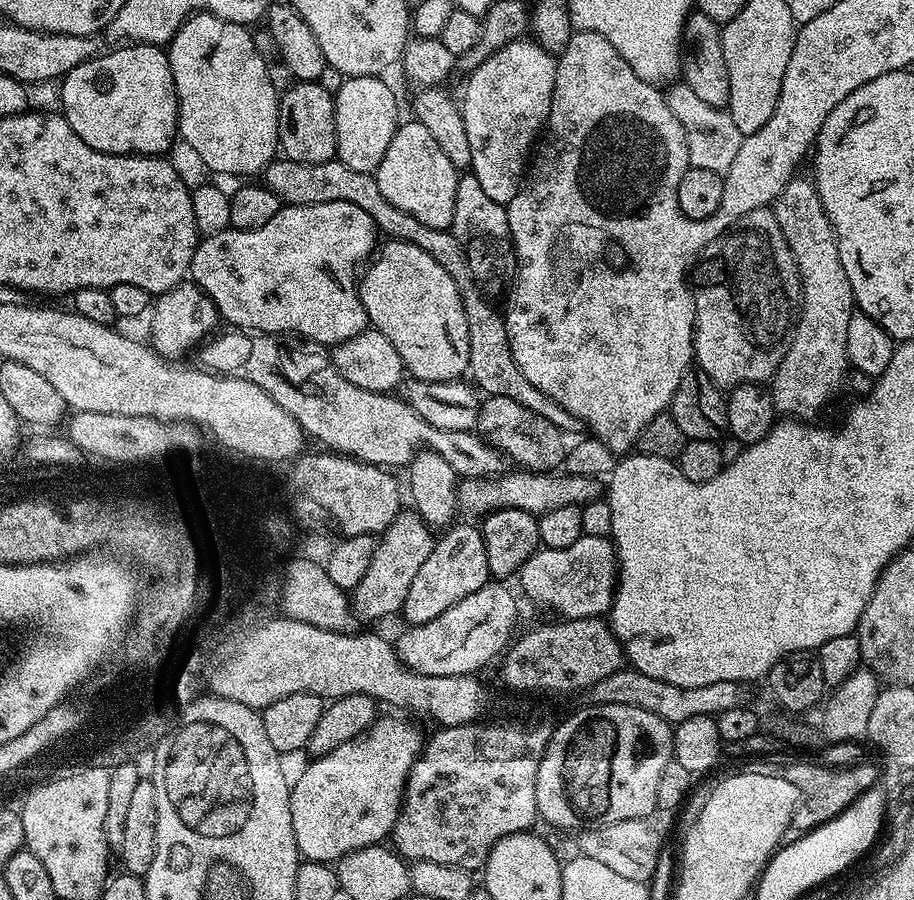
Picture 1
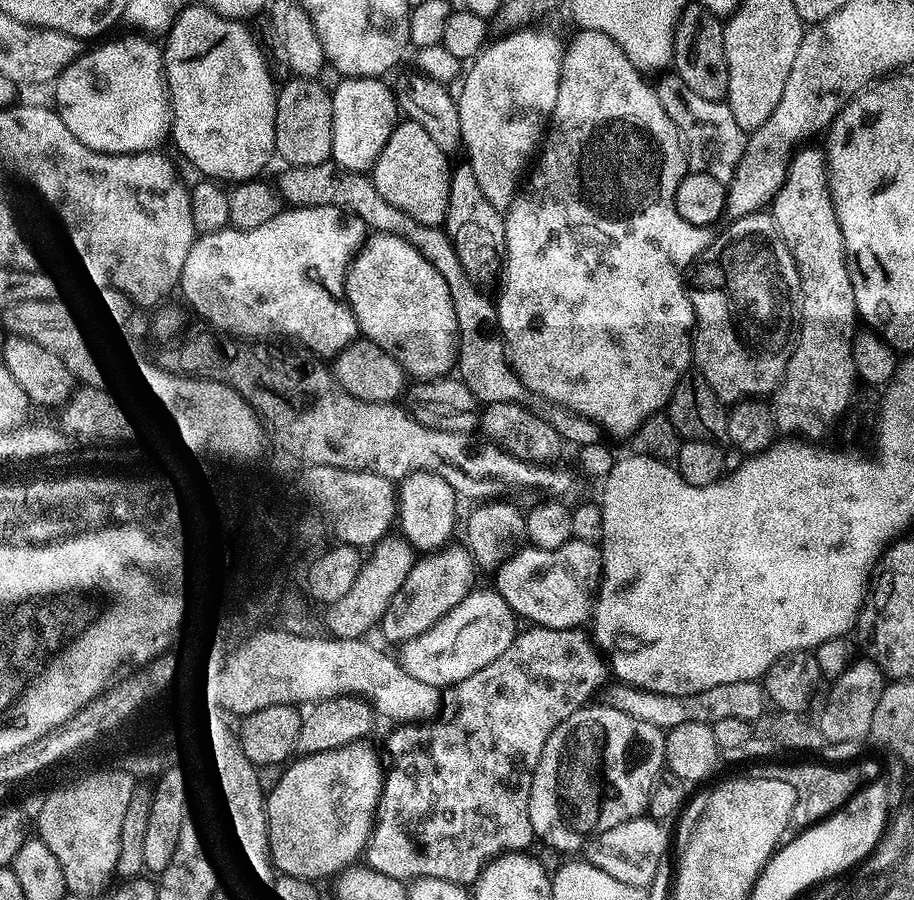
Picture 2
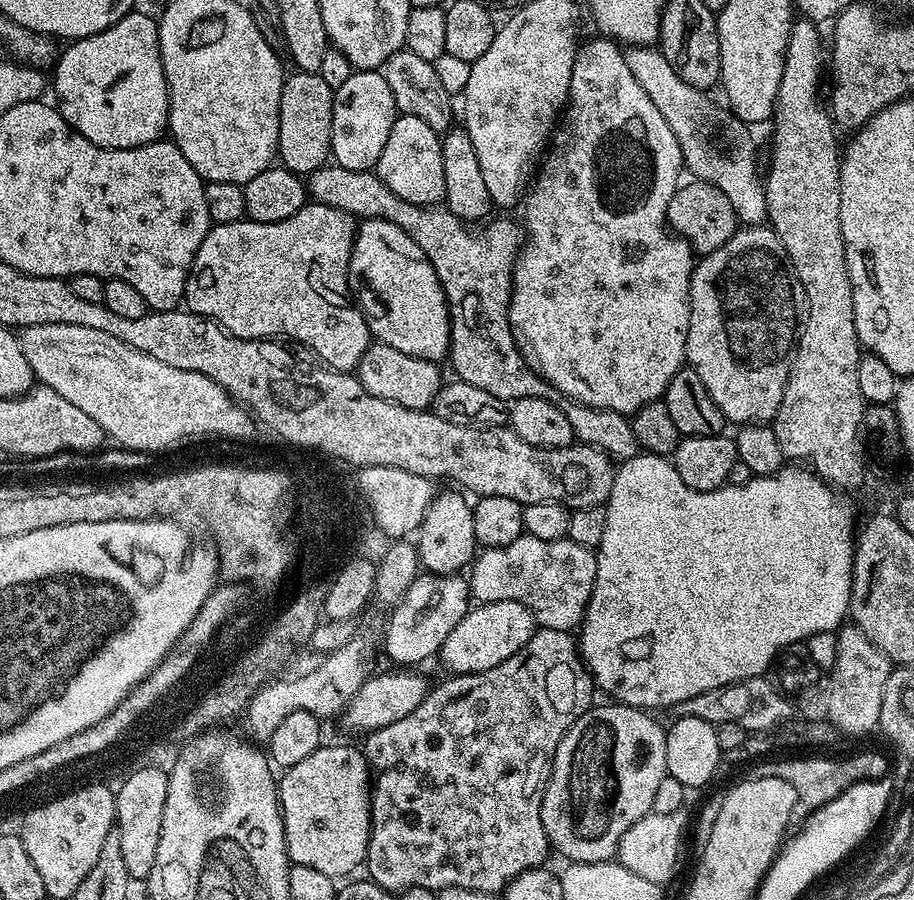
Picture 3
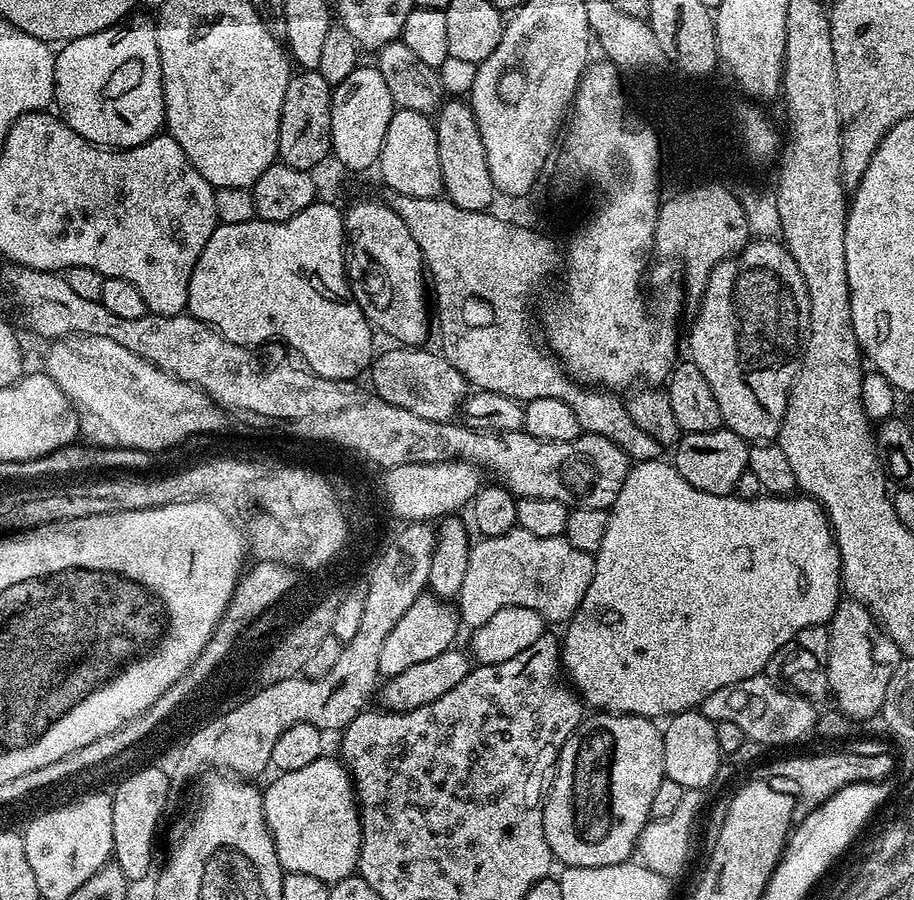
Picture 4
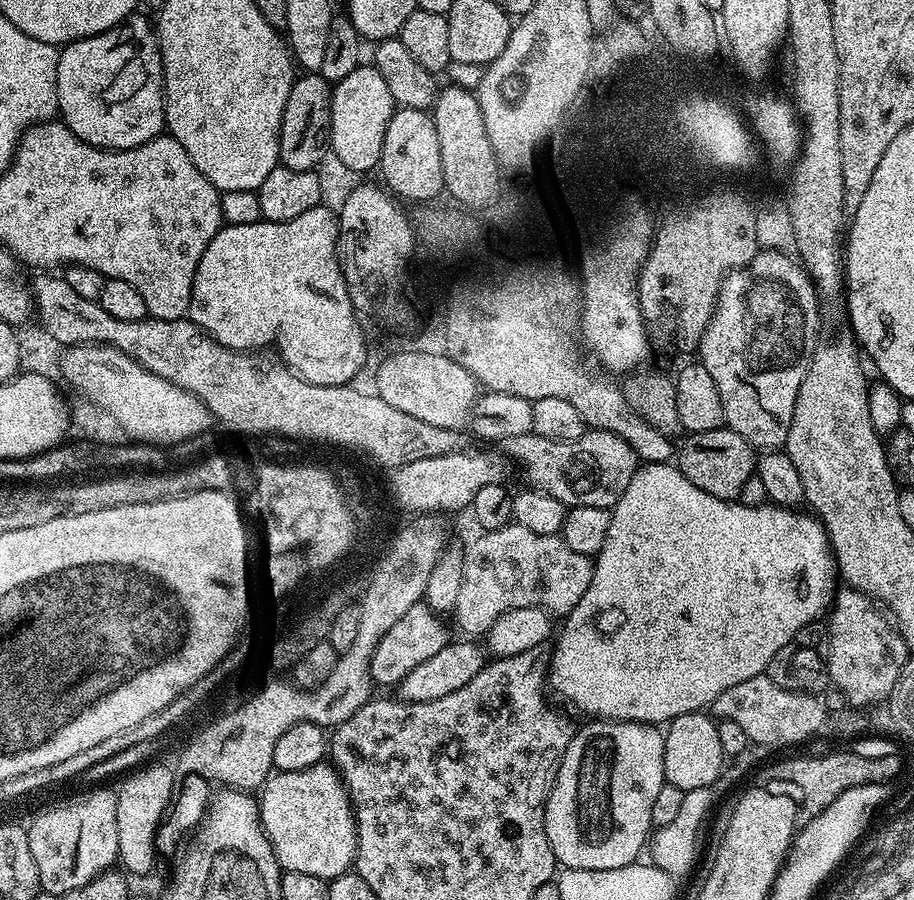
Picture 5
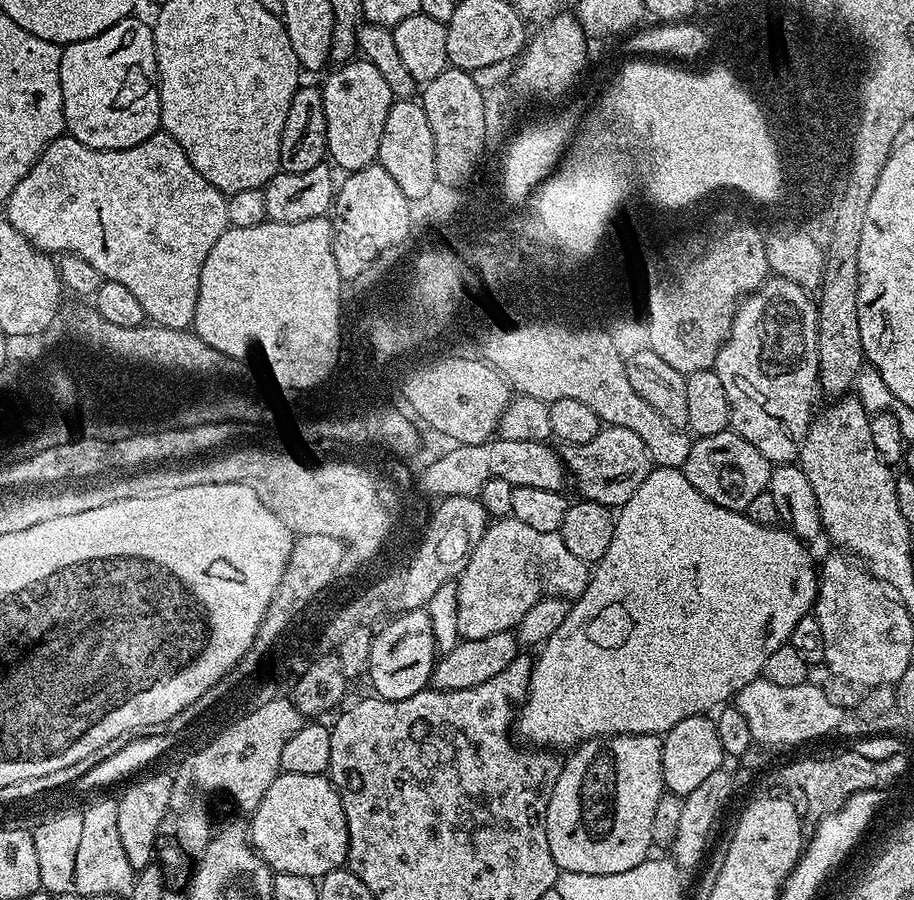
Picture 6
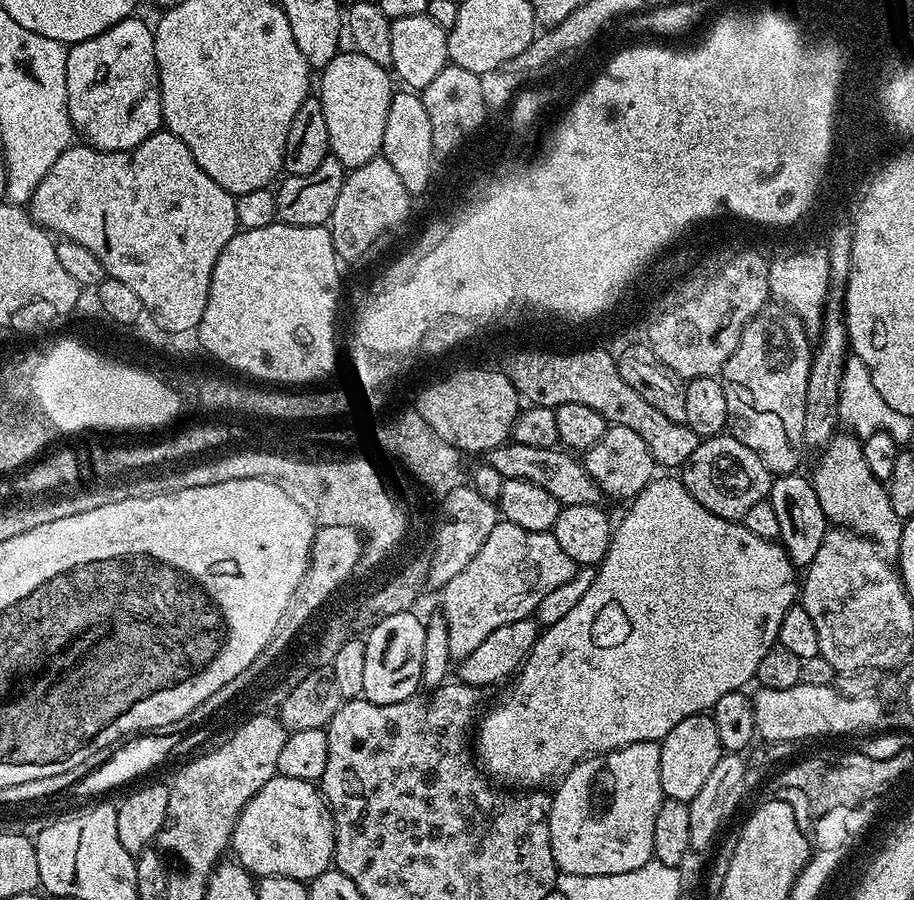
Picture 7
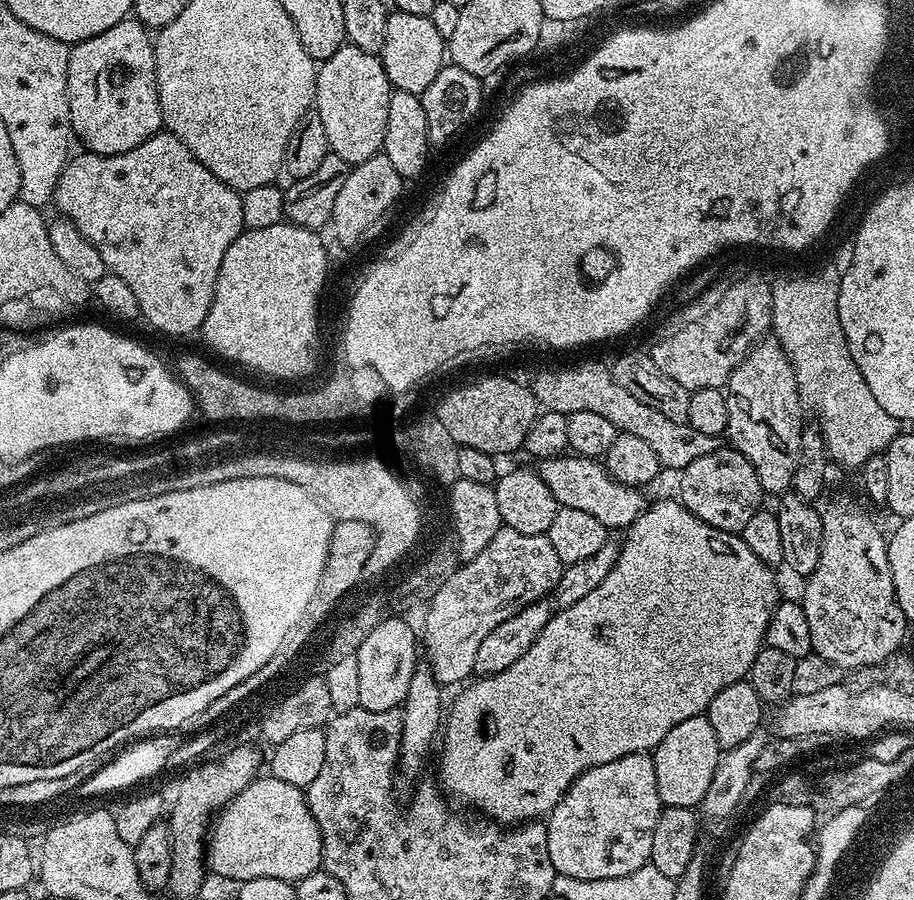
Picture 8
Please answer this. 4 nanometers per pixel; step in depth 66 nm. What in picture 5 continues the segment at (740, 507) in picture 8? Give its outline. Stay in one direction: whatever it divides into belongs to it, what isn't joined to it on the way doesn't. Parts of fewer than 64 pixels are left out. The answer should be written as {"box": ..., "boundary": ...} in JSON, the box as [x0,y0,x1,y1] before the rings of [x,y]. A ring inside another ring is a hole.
{"box":[678,426,757,502],"boundary":[[[725,426],[718,430],[694,432],[683,437],[684,445],[678,448],[678,467],[680,473],[698,490],[706,490],[714,498],[725,502],[739,501],[742,488],[756,471],[757,453],[751,444],[731,428]],[[685,439],[685,440],[684,440]],[[680,456],[680,460],[679,460]]]}

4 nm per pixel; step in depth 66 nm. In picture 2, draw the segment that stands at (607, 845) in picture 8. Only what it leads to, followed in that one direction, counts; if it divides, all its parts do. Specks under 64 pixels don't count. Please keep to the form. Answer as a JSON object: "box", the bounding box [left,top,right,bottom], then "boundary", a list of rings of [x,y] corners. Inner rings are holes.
{"box":[530,706,665,852],"boundary":[[[607,706],[579,708],[566,722],[562,722],[546,738],[546,746],[540,755],[540,764],[536,767],[534,782],[530,790],[530,822],[533,833],[548,844],[553,844],[560,852],[572,848],[572,836],[601,836],[606,830],[614,830],[622,822],[648,811],[650,790],[656,776],[665,767],[665,733],[650,722],[642,722],[622,710]]]}

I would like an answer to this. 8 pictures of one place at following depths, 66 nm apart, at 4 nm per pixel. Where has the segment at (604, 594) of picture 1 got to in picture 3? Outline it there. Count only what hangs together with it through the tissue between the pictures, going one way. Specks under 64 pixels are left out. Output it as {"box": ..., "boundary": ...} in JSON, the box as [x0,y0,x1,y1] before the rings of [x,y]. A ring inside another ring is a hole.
{"box":[467,535,596,632],"boundary":[[[522,535],[510,546],[484,548],[470,565],[472,576],[467,577],[473,601],[489,604],[495,600],[509,600],[526,606],[537,625],[563,632],[572,632],[584,619],[590,594],[596,581],[596,553],[586,546],[578,546],[567,538],[543,540]]]}

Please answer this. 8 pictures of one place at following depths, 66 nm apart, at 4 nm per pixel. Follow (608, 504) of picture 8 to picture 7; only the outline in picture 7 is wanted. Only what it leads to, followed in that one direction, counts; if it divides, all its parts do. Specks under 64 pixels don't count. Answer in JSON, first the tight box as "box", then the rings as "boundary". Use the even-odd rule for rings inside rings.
{"box":[486,442,601,506],"boundary":[[[505,442],[487,453],[486,463],[494,466],[494,470],[498,470],[498,474],[502,474],[505,480],[525,480],[526,482],[534,482],[534,486],[542,486],[542,490],[554,494],[554,498],[562,506],[565,504],[601,503],[600,488],[592,481],[590,474],[584,469],[583,463],[571,451],[565,450],[563,447],[539,448],[538,446],[522,446],[515,442]]]}

